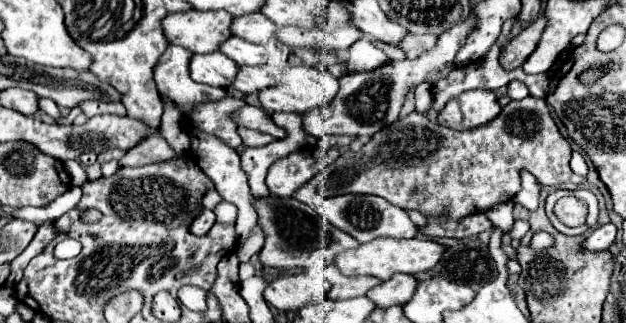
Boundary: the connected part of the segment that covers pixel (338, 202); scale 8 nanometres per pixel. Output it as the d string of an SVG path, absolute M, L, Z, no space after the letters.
M358 194L334 196L324 202L320 212L324 220L328 220L338 230L350 234L358 242L368 242L378 236L390 236L390 238L416 238L418 236L418 228L410 220L408 212L398 206L392 206L390 202L378 196L358 196Z

